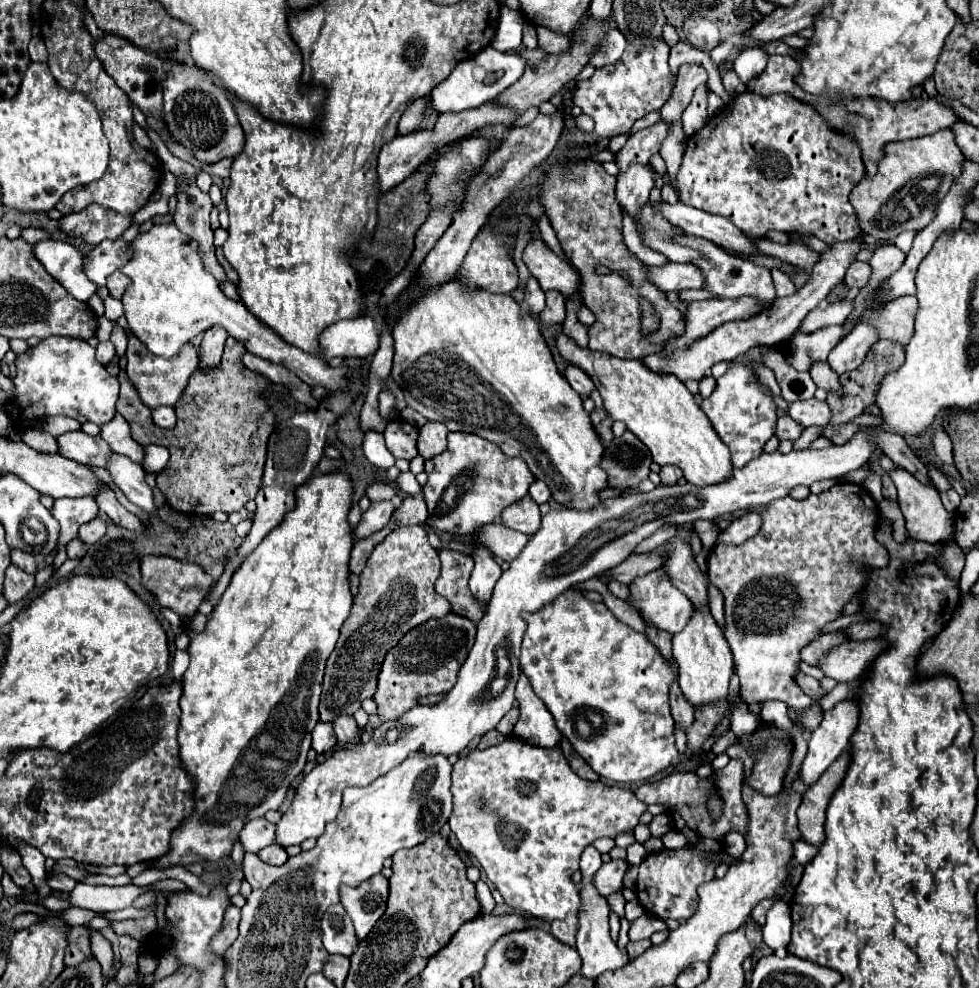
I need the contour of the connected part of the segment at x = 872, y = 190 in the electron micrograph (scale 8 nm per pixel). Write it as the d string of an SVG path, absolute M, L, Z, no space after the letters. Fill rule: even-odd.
M941 129L933 135L927 137L919 137L919 139L909 139L909 141L897 141L897 143L889 143L885 147L885 157L879 163L879 171L875 177L863 177L861 183L851 191L849 201L853 205L853 209L857 211L857 221L861 231L865 231L867 235L873 235L875 239L885 239L891 241L895 239L899 233L903 231L921 231L925 229L931 219L933 219L933 211L935 205L941 197L945 197L945 193L949 191L953 179L961 173L961 161L963 153L957 147L951 129ZM925 177L939 177L939 187L935 193L927 193L923 187L919 187L919 181Z

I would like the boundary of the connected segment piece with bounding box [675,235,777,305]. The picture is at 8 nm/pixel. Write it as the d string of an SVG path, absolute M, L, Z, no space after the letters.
M675 235L675 241L679 245L685 245L685 247L691 247L695 251L701 253L699 259L691 261L697 269L701 269L703 277L705 277L705 285L703 285L703 291L711 293L715 299L739 299L739 297L753 297L757 303L765 305L765 303L771 303L777 295L775 295L775 283L773 283L773 277L771 277L771 271L767 267L761 267L761 265L755 265L751 261L743 261L741 257L737 255L731 255L727 253L725 249L721 249L719 245L713 245L709 243L707 239L701 239L701 237L693 237L693 235Z

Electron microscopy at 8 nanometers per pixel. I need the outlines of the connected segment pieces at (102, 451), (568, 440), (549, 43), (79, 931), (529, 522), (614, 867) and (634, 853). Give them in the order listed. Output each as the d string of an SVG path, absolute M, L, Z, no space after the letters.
M83 431L63 433L57 437L57 443L59 443L59 453L63 457L75 459L77 463L83 463L83 465L105 467L107 455L111 453L109 445L103 439L91 437Z
M451 279L449 283L445 283L439 289L427 291L423 297L419 297L407 311L403 311L399 323L393 327L393 339L395 339L395 357L393 357L393 371L391 377L393 381L399 385L399 389L403 391L403 397L407 401L407 407L415 409L417 413L421 413L427 421L439 421L445 423L449 431L463 431L463 433L473 433L479 435L491 443L497 443L505 455L509 457L521 457L527 461L529 469L533 471L533 475L541 481L547 483L547 487L553 493L553 499L565 507L573 507L573 509L591 509L599 503L597 499L597 491L607 487L607 479L605 473L599 467L601 455L603 455L603 445L591 425L589 413L583 409L581 397L577 395L577 391L571 389L571 385L567 383L567 379L557 371L557 365L553 361L553 355L539 331L537 321L523 313L519 309L519 305L513 301L511 295L489 295L485 291L479 293L465 293L461 289L461 285L457 283L457 279Z
M537 27L537 37L539 37L539 49L549 55L569 49L569 35L557 35L555 31Z
M73 927L69 935L69 947L65 955L67 965L79 965L91 953L91 933L87 927Z
M527 495L525 499L505 507L505 511L501 513L501 523L509 529L521 531L525 535L533 535L541 527L539 505Z
M621 859L603 863L601 869L593 877L593 885L595 885L597 893L601 897L607 897L613 891L619 891L623 887L623 873L625 873L625 869L627 869L627 863L621 861Z
M633 843L627 847L627 863L631 863L631 865L639 865L645 859L645 855L647 855L647 851L639 843Z

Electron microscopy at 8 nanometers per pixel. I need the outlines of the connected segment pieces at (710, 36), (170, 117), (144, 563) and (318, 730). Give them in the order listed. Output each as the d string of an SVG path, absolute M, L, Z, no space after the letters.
M689 17L689 19L685 19L683 33L685 33L687 41L693 47L697 47L697 49L701 49L705 53L709 53L713 47L717 47L721 43L717 25L713 21L709 21L709 19L705 19L705 17Z
M173 65L163 83L163 121L175 143L189 149L199 163L215 163L241 153L245 135L227 91L195 67Z
M147 555L141 559L141 583L147 587L147 591L151 591L155 595L155 599L161 607L169 607L181 617L191 617L197 611L199 603L211 591L213 579L195 563L179 561L173 557Z
M317 723L317 727L313 729L311 747L317 753L325 753L325 751L331 751L335 745L337 745L337 737L333 735L331 723Z

